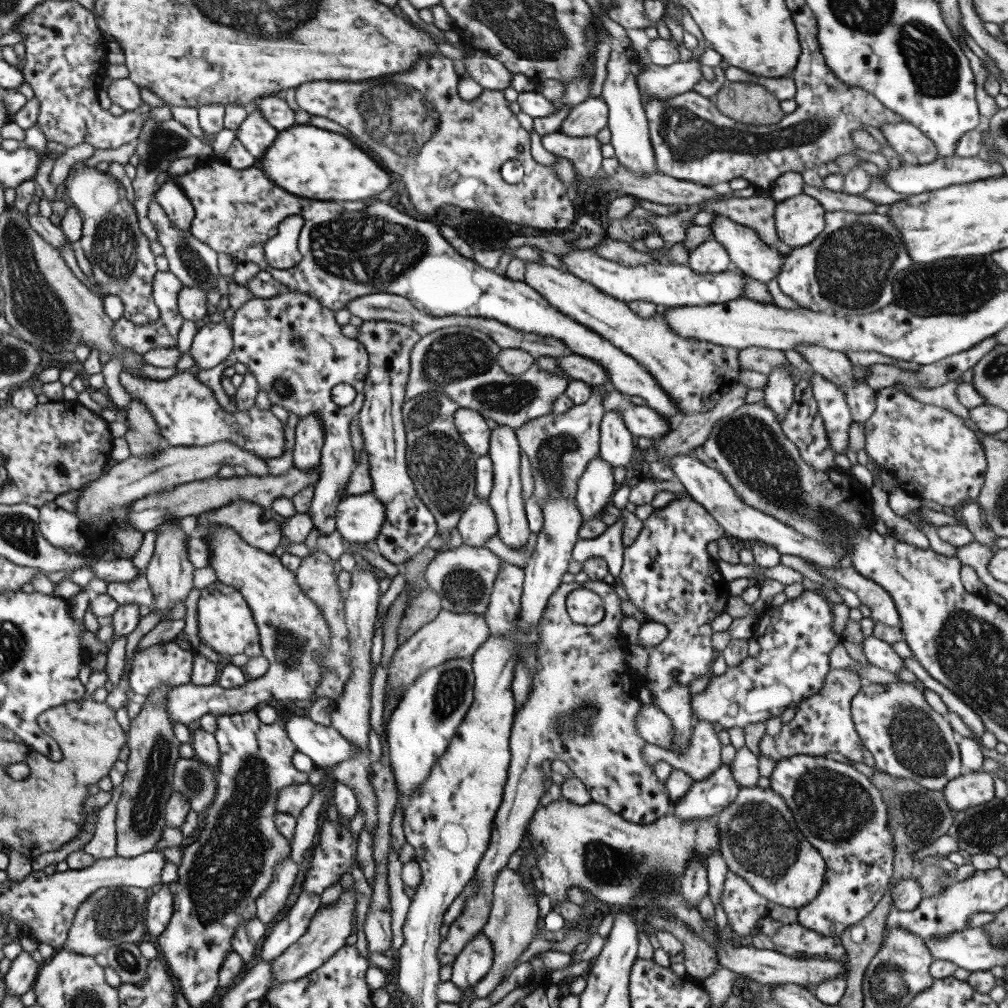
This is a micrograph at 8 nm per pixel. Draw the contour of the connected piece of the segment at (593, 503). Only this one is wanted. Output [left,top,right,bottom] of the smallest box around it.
[574,454,617,522]

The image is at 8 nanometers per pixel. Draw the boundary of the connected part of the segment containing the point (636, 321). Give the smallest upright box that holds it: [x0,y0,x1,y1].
[522,261,741,417]

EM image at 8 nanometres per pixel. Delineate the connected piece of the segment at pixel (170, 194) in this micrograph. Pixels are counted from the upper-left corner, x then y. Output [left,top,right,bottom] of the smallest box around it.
[154,174,194,230]

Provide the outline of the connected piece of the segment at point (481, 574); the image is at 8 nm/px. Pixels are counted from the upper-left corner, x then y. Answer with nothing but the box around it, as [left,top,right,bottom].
[423,545,501,614]

